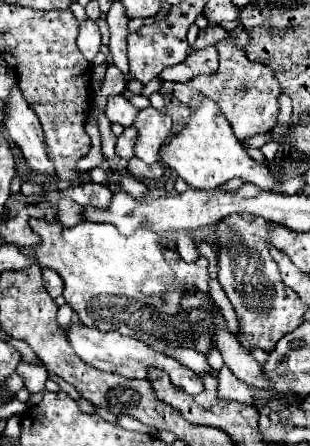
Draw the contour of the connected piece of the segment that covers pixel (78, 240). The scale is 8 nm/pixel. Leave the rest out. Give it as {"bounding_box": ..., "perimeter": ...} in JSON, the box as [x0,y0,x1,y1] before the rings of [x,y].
{"bounding_box":[31,219,213,353],"perimeter":[[[33,219],[33,231],[43,237],[39,247],[31,249],[31,255],[37,257],[37,263],[41,267],[51,267],[59,271],[65,289],[63,297],[67,305],[73,307],[73,311],[79,315],[79,321],[87,327],[95,327],[103,333],[115,329],[121,335],[129,335],[135,339],[145,341],[155,351],[163,351],[165,347],[175,347],[177,341],[191,341],[193,347],[199,353],[205,353],[207,349],[213,349],[213,341],[209,337],[213,315],[207,315],[207,309],[185,313],[181,309],[181,297],[183,291],[199,291],[209,295],[209,261],[205,257],[199,257],[193,263],[185,263],[177,249],[169,249],[159,241],[159,235],[149,231],[139,231],[133,237],[123,237],[119,231],[107,223],[79,223],[73,229],[61,227],[59,221],[45,223],[41,219]]]}

